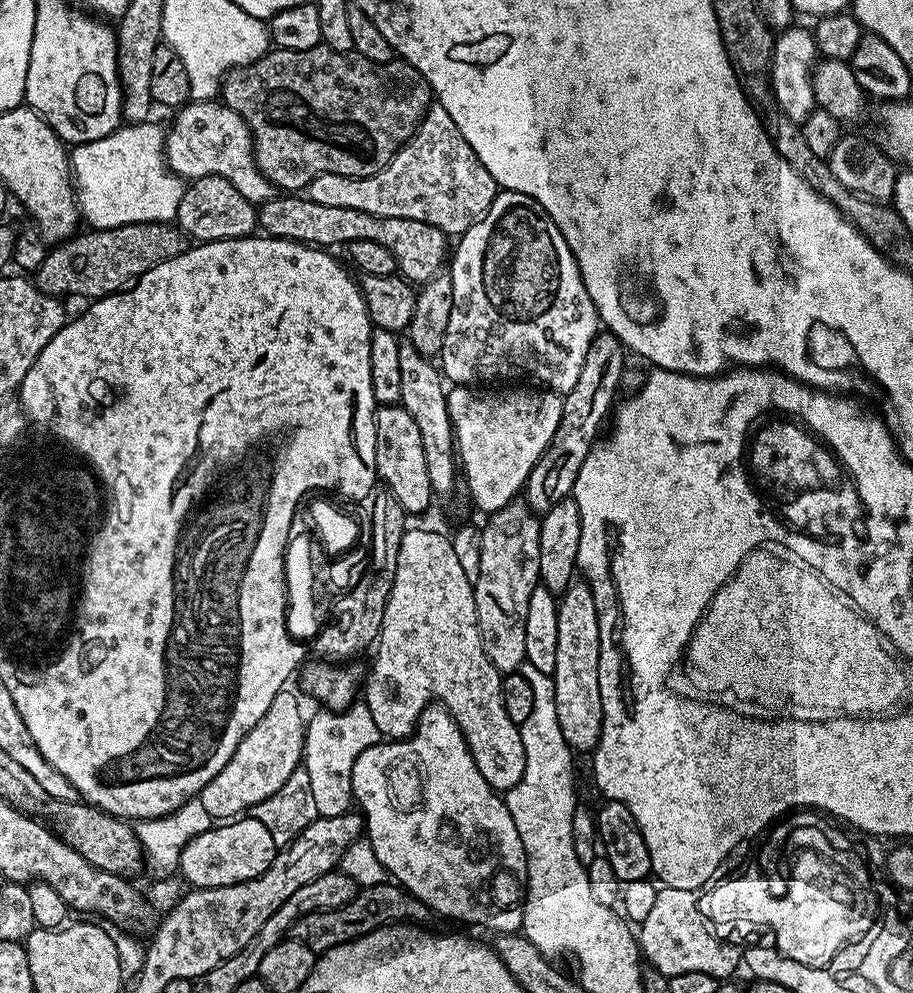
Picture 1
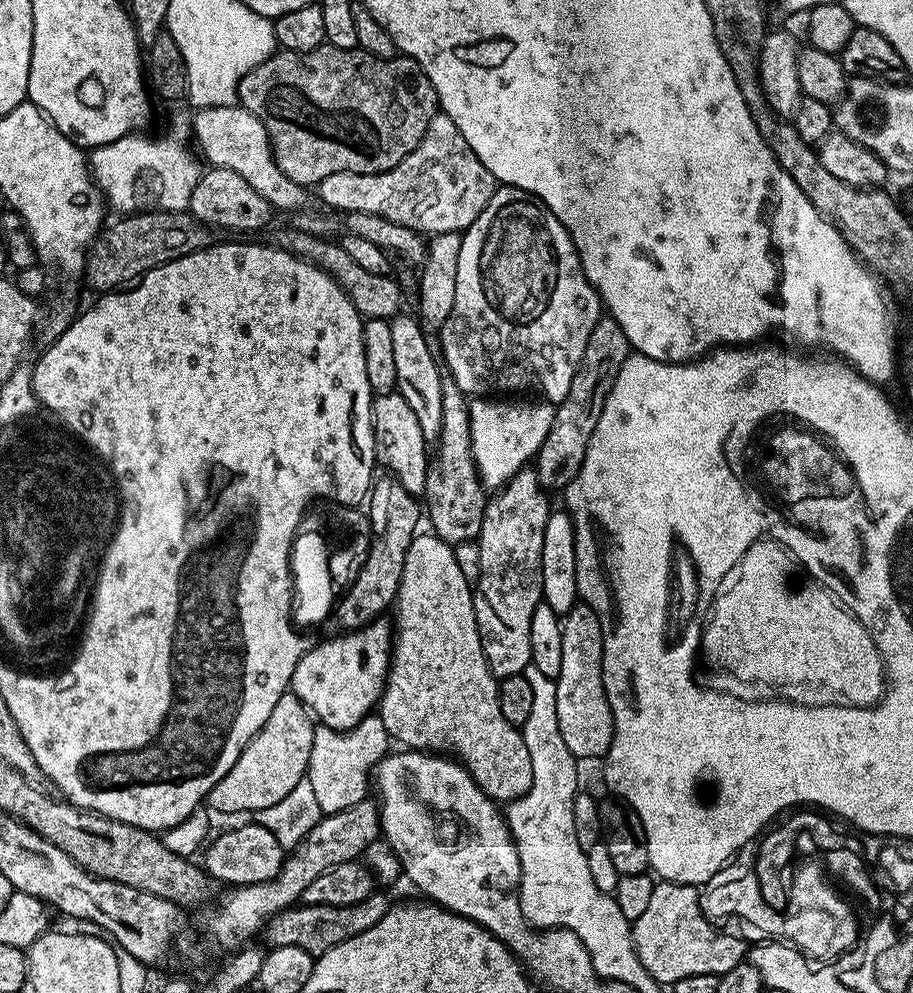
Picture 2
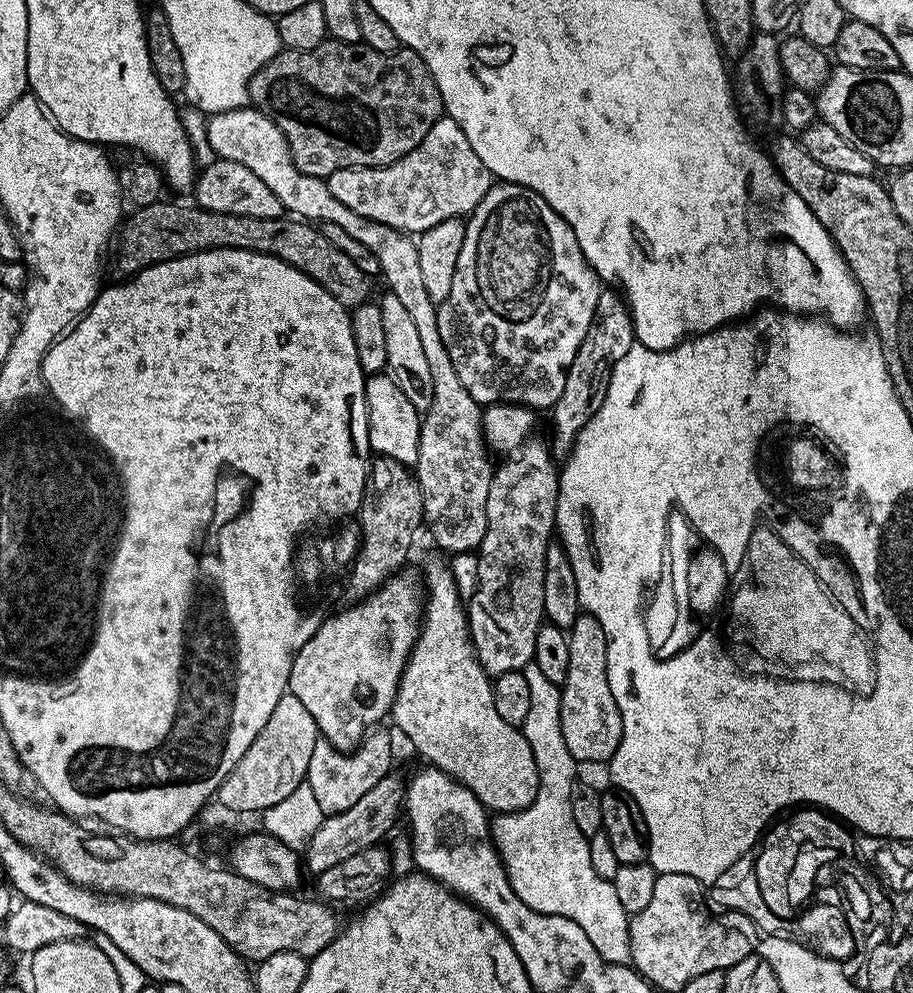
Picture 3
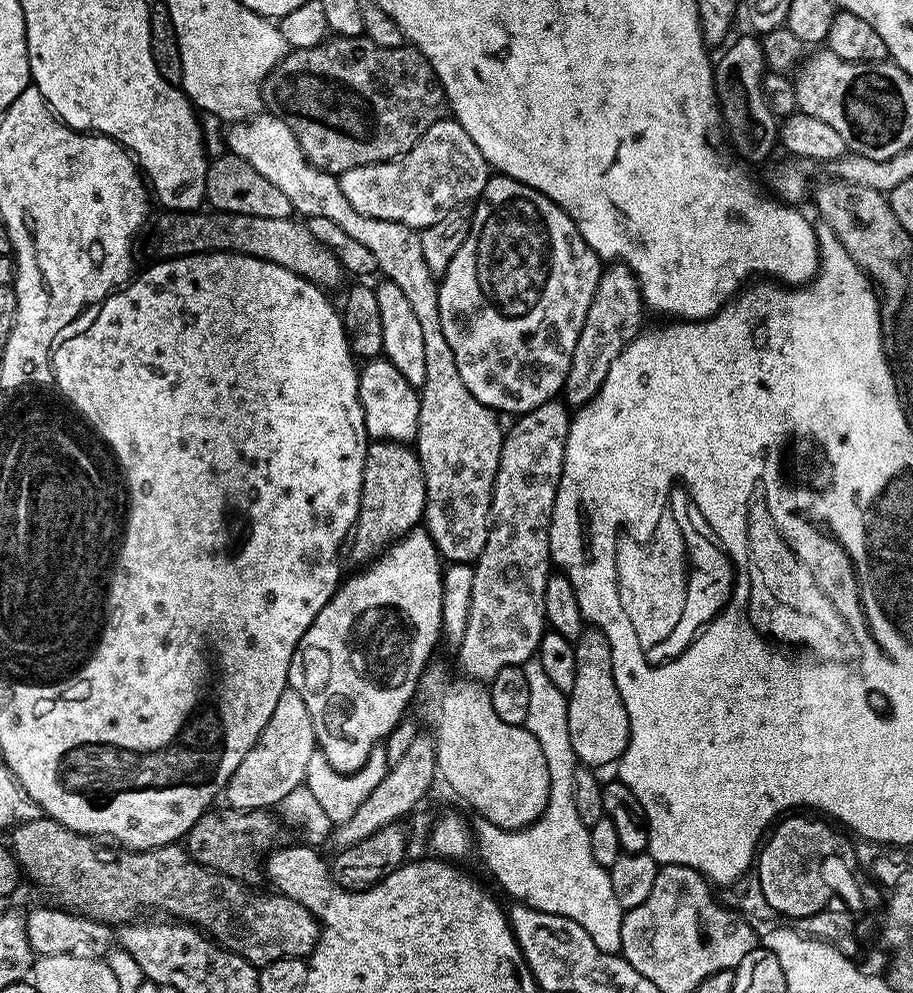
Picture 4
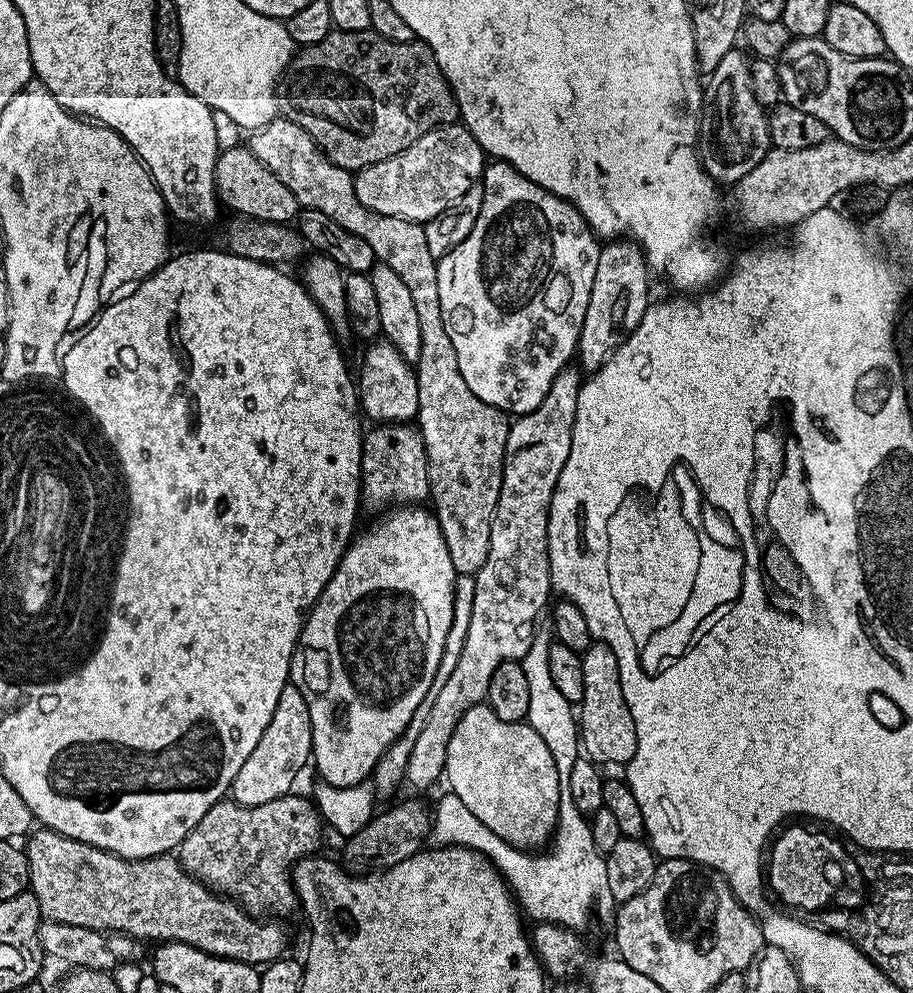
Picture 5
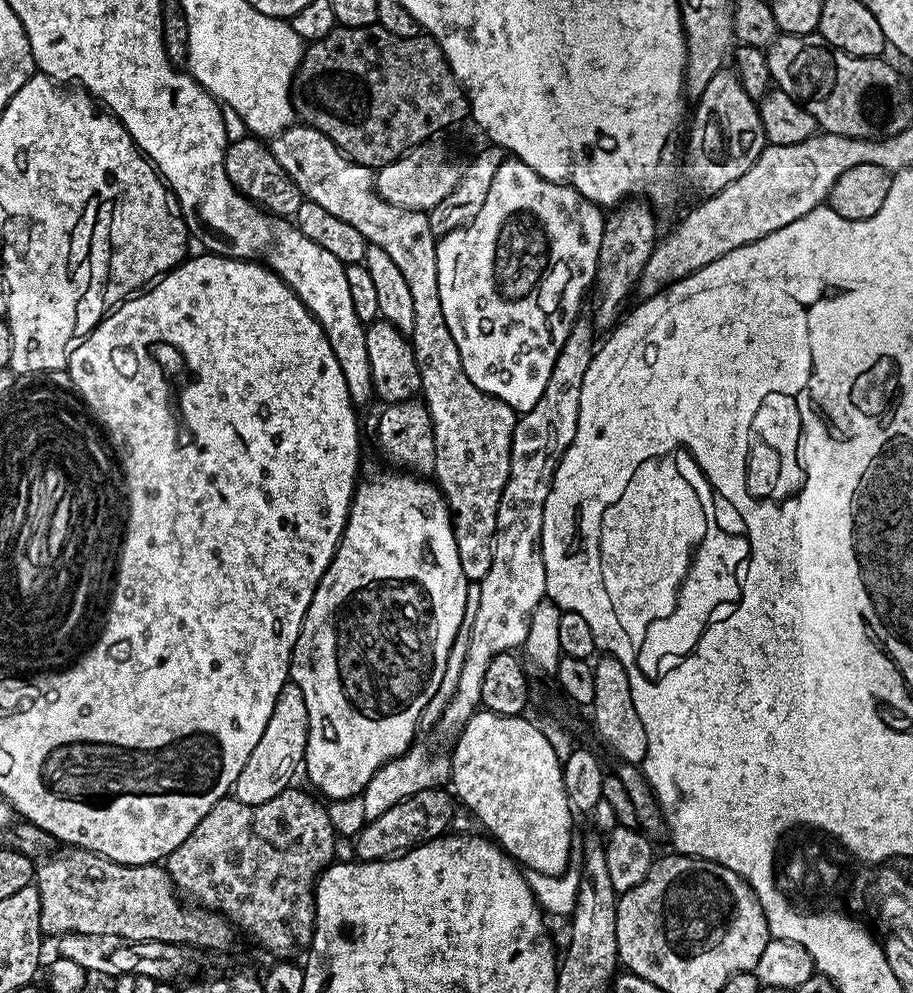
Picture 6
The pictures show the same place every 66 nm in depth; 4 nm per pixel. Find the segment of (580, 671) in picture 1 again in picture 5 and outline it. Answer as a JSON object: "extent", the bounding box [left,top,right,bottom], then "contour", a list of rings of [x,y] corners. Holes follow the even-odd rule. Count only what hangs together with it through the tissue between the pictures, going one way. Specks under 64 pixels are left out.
{"extent":[578,642,636,758],"contour":[[[593,642],[582,654],[582,702],[578,705],[578,727],[581,733],[596,732],[596,744],[604,748],[608,756],[627,758],[636,749],[636,731],[634,718],[630,718],[630,710],[626,706],[626,698],[622,694],[622,682],[618,674],[618,658],[614,658],[614,650],[610,646]]]}

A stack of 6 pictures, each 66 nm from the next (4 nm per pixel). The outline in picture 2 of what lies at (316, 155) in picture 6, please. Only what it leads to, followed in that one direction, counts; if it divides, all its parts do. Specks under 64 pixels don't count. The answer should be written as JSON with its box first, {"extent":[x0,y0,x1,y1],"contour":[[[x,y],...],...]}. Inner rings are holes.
{"extent":[195,104,486,546],"contour":[[[227,104],[226,106],[199,109],[195,116],[198,117],[198,132],[200,132],[200,136],[196,140],[202,140],[201,148],[206,148],[206,155],[203,159],[211,167],[234,170],[234,174],[242,174],[242,178],[246,178],[246,182],[250,182],[250,186],[254,186],[254,190],[258,190],[258,194],[262,194],[262,198],[266,198],[272,203],[273,209],[300,210],[307,205],[304,203],[308,200],[309,189],[305,185],[286,178],[286,174],[282,174],[278,162],[272,156],[272,144],[268,140],[266,126],[254,114],[250,114],[245,108]],[[445,378],[442,382],[442,430],[440,431],[440,437],[434,442],[434,455],[428,465],[428,477],[422,496],[423,499],[428,499],[428,508],[426,504],[427,523],[428,520],[432,523],[431,531],[438,538],[442,538],[446,543],[455,546],[460,543],[470,543],[479,537],[482,530],[482,518],[484,517],[486,489],[480,481],[480,475],[476,469],[474,454],[472,453],[466,393],[451,378]]]}

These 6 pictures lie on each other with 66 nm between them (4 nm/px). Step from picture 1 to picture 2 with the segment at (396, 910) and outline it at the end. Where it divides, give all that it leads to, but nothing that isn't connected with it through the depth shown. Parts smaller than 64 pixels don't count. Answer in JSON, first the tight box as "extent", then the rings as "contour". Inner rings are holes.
{"extent":[262,890,390,958],"contour":[[[374,890],[362,902],[354,902],[354,906],[314,906],[303,902],[297,903],[291,908],[284,908],[274,913],[262,929],[263,943],[268,948],[278,946],[298,946],[306,950],[314,958],[321,956],[326,950],[338,946],[338,942],[346,942],[346,938],[354,938],[362,934],[362,930],[370,930],[374,922],[380,922],[388,913],[390,900]]]}

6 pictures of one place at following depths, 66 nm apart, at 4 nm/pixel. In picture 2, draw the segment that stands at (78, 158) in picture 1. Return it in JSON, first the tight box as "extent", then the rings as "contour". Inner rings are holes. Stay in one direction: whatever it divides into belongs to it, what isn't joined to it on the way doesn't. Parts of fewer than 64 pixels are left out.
{"extent":[89,107,204,212],"contour":[[[183,107],[176,109],[169,116],[162,134],[144,136],[148,134],[132,133],[107,143],[106,146],[93,149],[89,153],[89,168],[93,179],[111,209],[113,207],[116,210],[122,210],[118,212],[133,211],[135,209],[134,184],[142,173],[152,172],[158,178],[159,209],[187,211],[190,195],[194,192],[204,168],[201,159],[192,149],[193,111],[189,107]]]}

